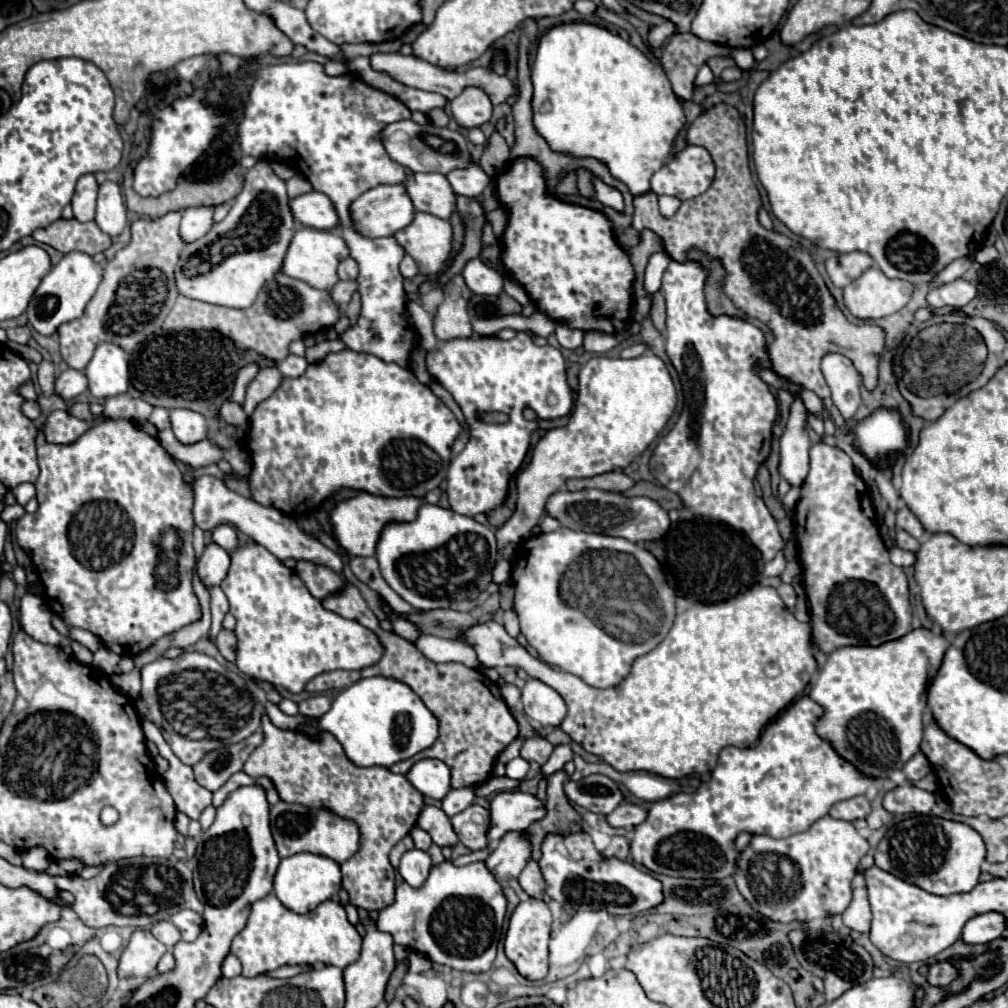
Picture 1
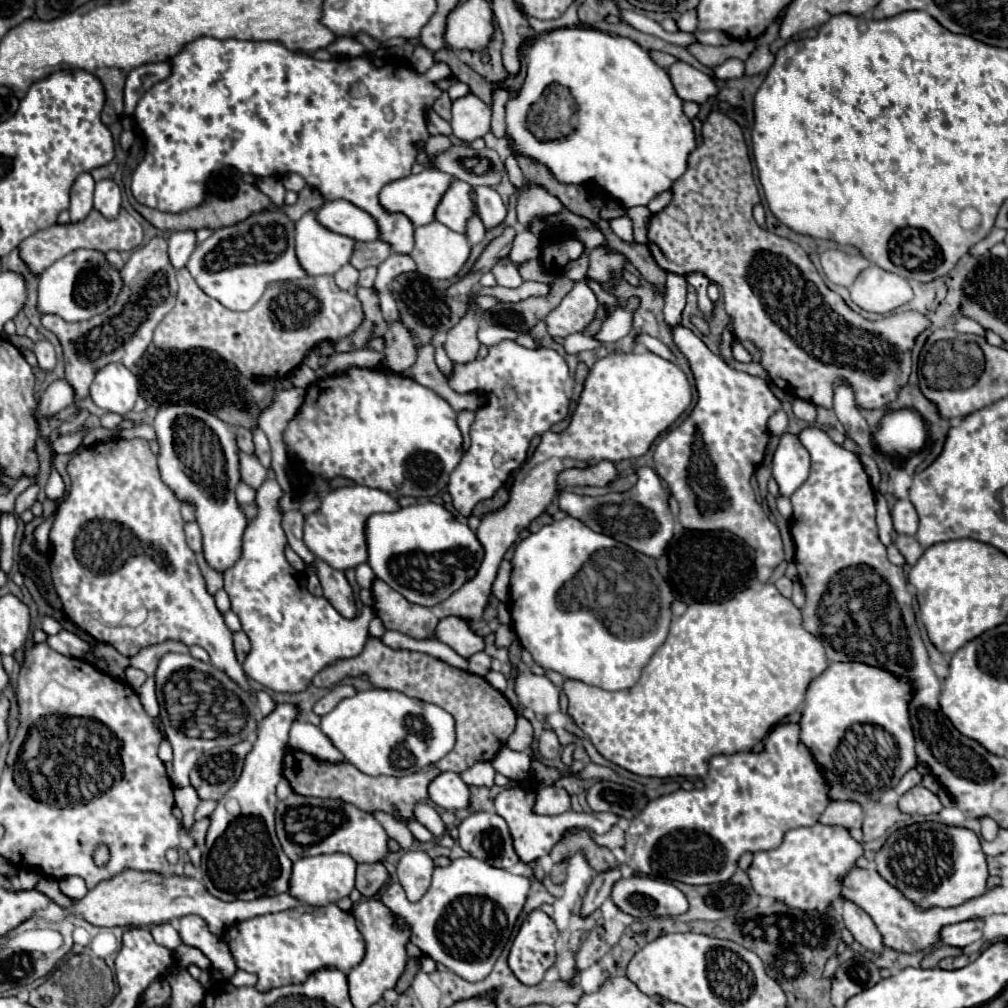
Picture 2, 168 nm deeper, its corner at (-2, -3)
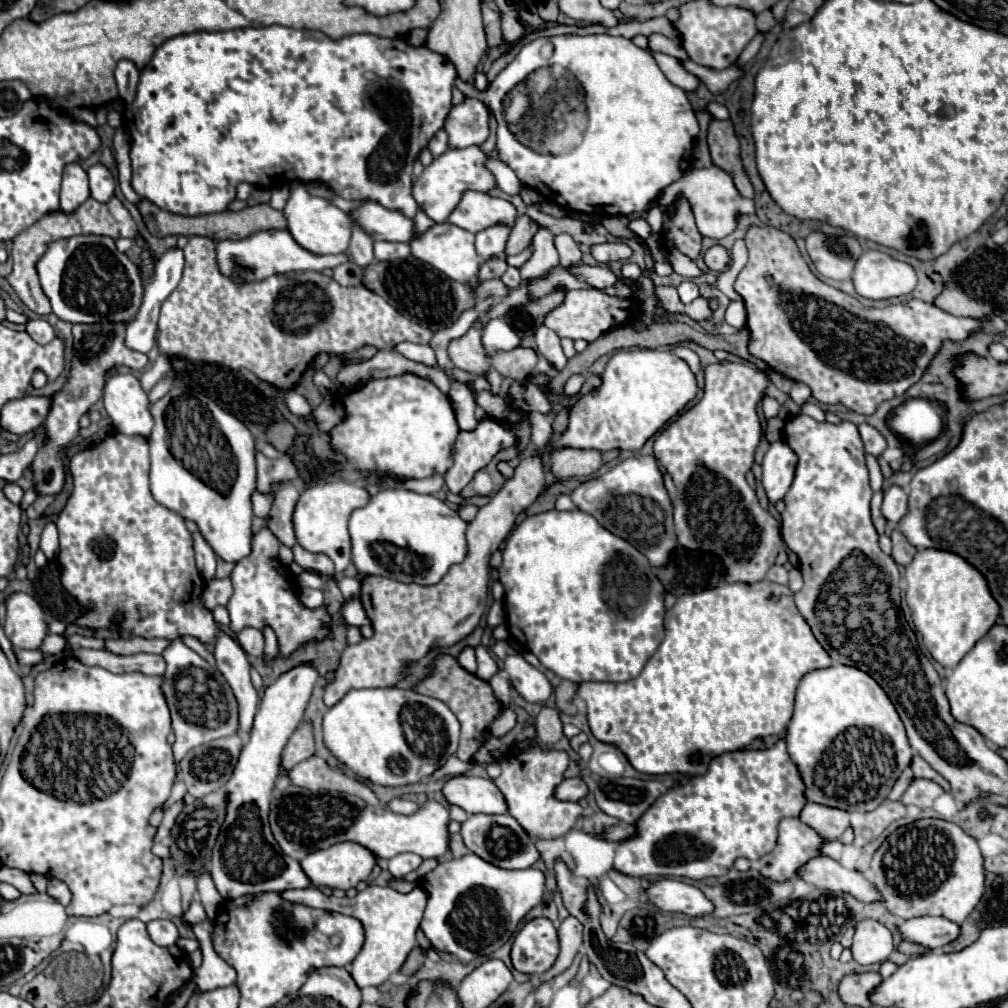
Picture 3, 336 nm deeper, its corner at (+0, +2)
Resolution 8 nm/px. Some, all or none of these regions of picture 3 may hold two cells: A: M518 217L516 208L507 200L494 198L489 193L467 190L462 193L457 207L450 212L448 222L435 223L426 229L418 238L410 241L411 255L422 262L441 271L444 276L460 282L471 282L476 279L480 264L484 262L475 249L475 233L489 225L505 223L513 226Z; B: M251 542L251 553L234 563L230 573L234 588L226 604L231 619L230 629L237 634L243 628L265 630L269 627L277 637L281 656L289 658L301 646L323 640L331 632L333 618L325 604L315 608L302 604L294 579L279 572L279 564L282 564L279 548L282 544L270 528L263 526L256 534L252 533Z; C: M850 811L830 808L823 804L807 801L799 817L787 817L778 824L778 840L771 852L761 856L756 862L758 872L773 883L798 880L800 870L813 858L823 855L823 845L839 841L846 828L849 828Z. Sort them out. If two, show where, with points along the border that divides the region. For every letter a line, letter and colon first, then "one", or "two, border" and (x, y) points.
A: two, border (448, 220), (450, 223), (458, 225), (474, 234)
B: one
C: two, border (797, 817), (818, 831), (825, 842)

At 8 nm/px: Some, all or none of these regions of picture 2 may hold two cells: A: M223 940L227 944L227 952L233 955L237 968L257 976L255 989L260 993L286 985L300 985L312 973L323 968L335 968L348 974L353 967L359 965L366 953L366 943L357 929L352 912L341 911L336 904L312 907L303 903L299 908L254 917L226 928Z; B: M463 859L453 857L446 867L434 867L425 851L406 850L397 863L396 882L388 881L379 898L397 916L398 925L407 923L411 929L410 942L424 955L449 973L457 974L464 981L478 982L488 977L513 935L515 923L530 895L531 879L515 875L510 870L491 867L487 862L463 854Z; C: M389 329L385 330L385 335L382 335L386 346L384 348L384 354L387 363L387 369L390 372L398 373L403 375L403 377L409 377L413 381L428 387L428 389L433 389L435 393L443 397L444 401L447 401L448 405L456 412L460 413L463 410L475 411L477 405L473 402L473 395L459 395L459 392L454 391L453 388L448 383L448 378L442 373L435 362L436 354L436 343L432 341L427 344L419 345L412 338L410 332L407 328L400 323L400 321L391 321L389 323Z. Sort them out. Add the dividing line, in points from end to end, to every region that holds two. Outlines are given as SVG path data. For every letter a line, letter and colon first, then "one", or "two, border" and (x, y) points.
A: one
B: two, border (436, 868), (431, 874), (428, 887), (417, 900), (411, 901), (397, 881)
C: two, border (419, 345), (415, 361), (400, 374)

